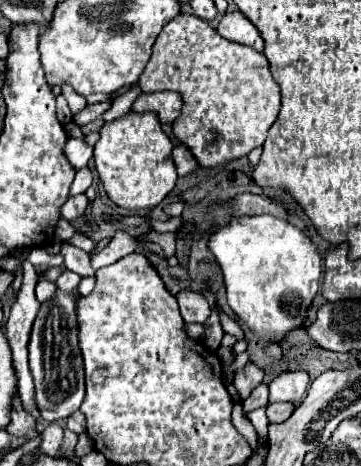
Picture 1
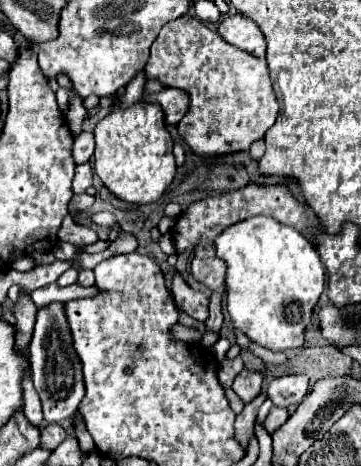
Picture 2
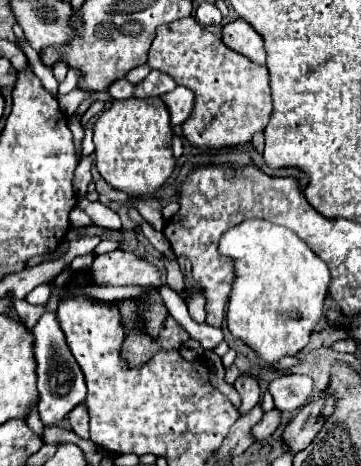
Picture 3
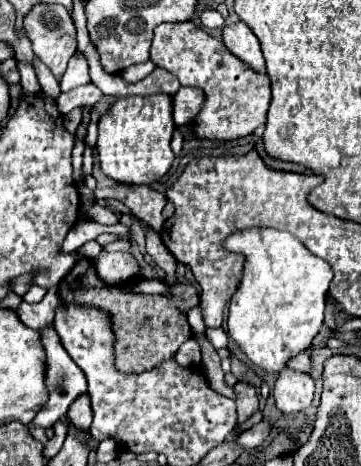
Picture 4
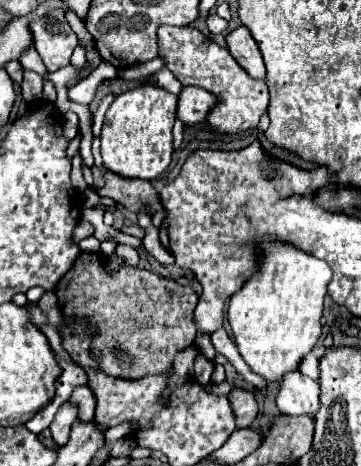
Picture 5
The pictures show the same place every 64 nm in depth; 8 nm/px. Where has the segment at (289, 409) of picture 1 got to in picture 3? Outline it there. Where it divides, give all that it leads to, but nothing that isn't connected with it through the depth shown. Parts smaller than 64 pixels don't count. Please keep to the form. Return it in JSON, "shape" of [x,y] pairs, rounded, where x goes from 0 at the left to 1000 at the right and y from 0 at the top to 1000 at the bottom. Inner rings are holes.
{"shape":[[[765,876],[748,880],[748,884],[737,884],[731,897],[698,918],[698,936],[704,936],[704,944],[709,944],[709,948],[737,944],[737,940],[770,918],[770,910],[776,910],[776,884],[770,884]]]}

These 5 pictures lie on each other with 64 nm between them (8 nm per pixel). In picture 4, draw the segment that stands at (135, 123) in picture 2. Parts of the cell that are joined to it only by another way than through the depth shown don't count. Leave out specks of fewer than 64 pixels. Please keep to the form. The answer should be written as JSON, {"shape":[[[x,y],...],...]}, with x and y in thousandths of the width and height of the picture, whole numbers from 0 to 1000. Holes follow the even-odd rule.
{"shape":[[[343,206],[327,210],[271,262],[271,348],[294,378],[343,395],[421,395],[438,391],[476,356],[482,326],[471,318],[482,279],[476,206]]]}

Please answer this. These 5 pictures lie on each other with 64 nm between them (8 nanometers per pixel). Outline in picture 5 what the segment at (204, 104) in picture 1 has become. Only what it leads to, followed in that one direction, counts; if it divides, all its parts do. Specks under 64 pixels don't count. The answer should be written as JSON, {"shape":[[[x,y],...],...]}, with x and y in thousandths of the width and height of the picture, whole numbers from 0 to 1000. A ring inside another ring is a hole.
{"shape":[[[443,56],[438,60],[443,120],[460,124],[460,146],[499,172],[504,185],[554,185],[604,206],[598,236],[582,240],[576,266],[620,288],[709,275],[726,240],[742,227],[742,189],[731,172],[698,172],[637,120],[626,103],[571,82],[532,56]]]}

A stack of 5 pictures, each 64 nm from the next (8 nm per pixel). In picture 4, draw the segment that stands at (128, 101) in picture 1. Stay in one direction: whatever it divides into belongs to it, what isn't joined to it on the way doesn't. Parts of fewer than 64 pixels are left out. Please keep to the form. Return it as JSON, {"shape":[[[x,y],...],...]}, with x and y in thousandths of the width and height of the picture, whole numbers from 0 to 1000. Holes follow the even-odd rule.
{"shape":[[[427,133],[371,137],[371,142],[349,146],[349,150],[338,150],[338,155],[332,155],[332,163],[338,163],[349,176],[382,176],[382,172],[404,167],[404,163],[410,163],[410,159],[416,159],[427,146],[432,146],[432,137],[427,137]]]}

